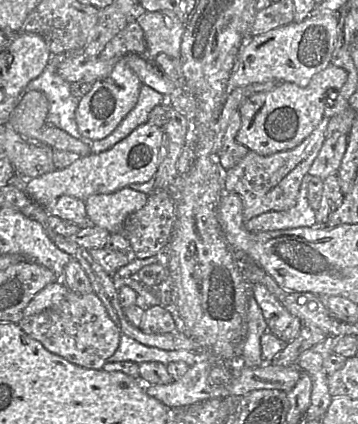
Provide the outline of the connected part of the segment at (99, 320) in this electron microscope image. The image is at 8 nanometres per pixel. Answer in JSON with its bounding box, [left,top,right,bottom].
[18,291,122,369]

